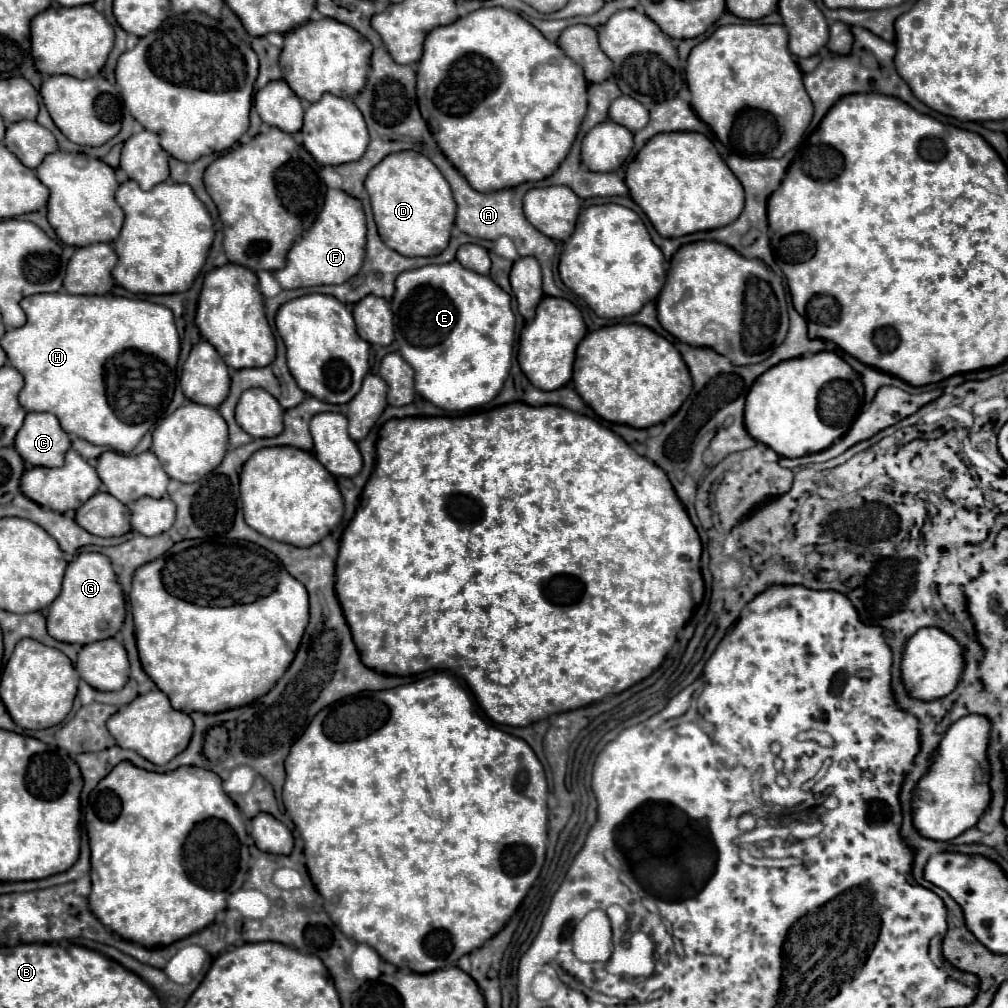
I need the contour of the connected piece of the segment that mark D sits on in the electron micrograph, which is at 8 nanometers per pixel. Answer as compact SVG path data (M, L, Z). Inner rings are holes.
M395 152L383 158L365 180L373 218L383 242L403 256L437 256L447 248L455 220L451 188L437 166L419 152Z

